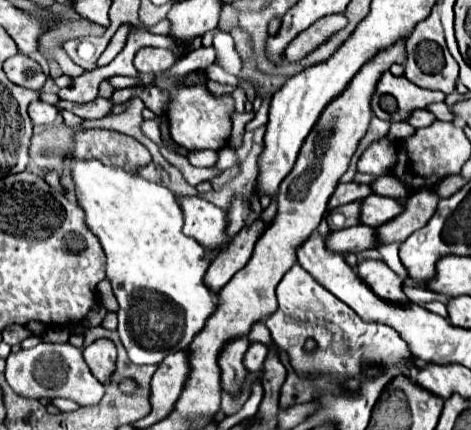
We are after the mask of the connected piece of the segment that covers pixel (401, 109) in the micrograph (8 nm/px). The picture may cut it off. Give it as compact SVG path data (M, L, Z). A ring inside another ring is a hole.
M386 71L376 87L376 97L372 103L372 109L376 113L376 117L386 119L386 121L406 121L412 111L416 109L424 109L430 103L440 103L444 101L444 93L440 91L428 91L428 89L420 89L418 85L410 83L406 77L394 77L390 71ZM382 95L392 95L398 101L398 111L396 113L386 113L380 109L378 99Z

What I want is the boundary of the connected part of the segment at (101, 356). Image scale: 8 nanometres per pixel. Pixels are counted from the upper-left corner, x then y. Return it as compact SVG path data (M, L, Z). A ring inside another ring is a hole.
M96 339L84 349L84 361L88 363L92 375L108 385L112 373L116 371L116 347L110 339Z

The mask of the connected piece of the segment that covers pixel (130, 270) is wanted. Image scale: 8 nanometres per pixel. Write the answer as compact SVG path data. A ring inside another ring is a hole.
M76 161L70 167L78 205L84 209L86 223L106 253L106 277L120 303L118 335L128 359L136 365L158 365L166 355L186 349L218 307L218 293L204 281L210 267L208 251L196 239L184 235L182 209L166 187L142 179L138 173L128 173L122 167L106 167L100 161Z

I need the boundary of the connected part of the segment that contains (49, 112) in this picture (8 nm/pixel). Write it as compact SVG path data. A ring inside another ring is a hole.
M32 101L28 107L30 119L34 125L50 125L58 117L58 109L54 105L42 103L42 101Z

